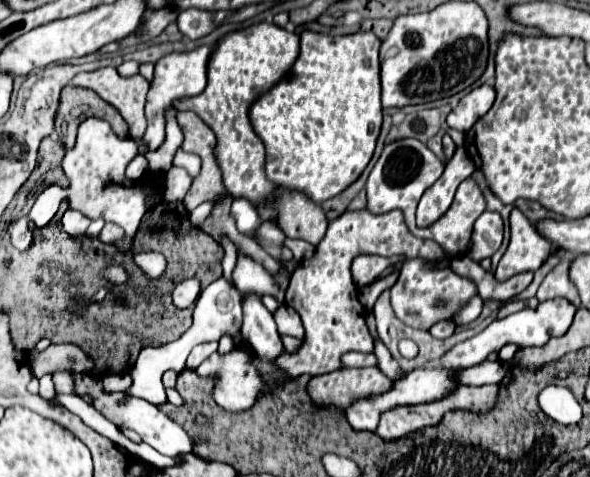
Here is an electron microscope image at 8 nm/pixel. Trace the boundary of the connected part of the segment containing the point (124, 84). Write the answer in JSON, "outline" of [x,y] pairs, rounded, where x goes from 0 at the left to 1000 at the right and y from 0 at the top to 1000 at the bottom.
{"outline":[[[175,140],[175,145],[164,145],[158,153],[134,153],[131,161],[124,161],[120,170],[124,182],[141,182],[141,187],[154,187],[161,191],[175,212],[181,212],[185,220],[192,220],[205,245],[212,249],[215,266],[222,270],[217,273],[219,287],[225,294],[234,291],[242,285],[249,266],[249,254],[246,254],[246,203],[249,203],[249,170],[239,161],[239,157],[229,157],[229,161],[205,161],[198,153],[198,145],[192,140]]]}

